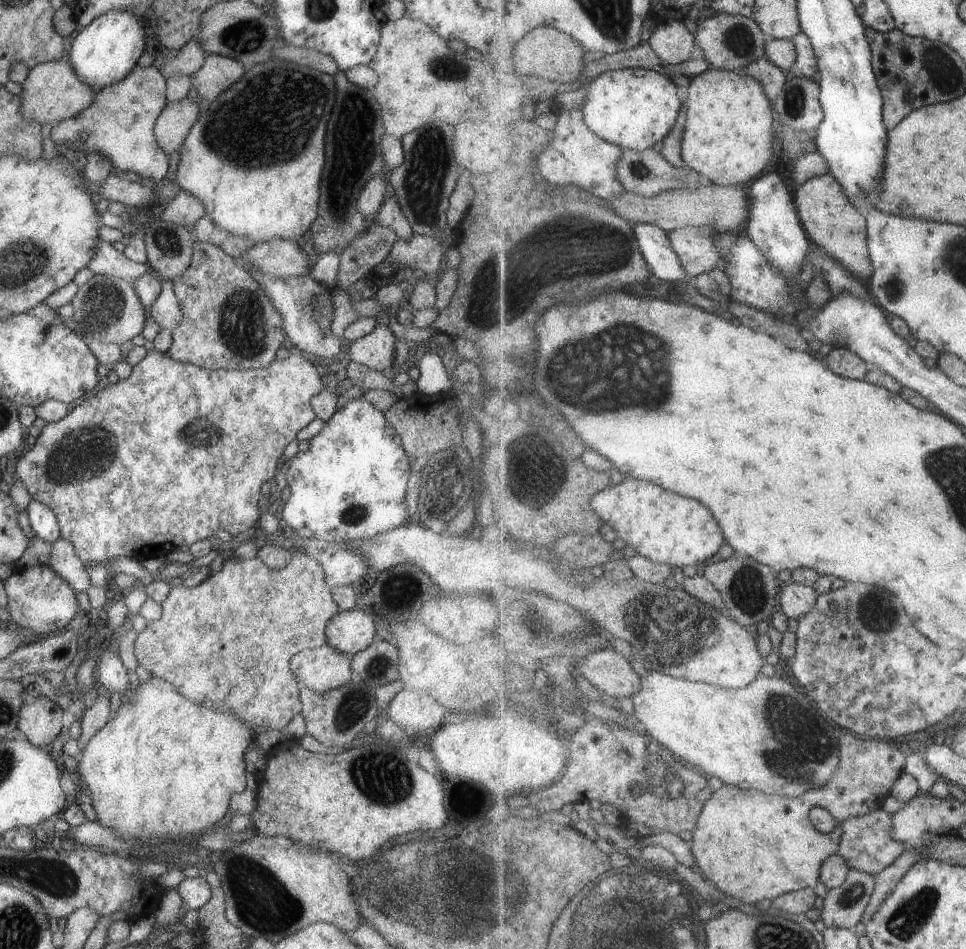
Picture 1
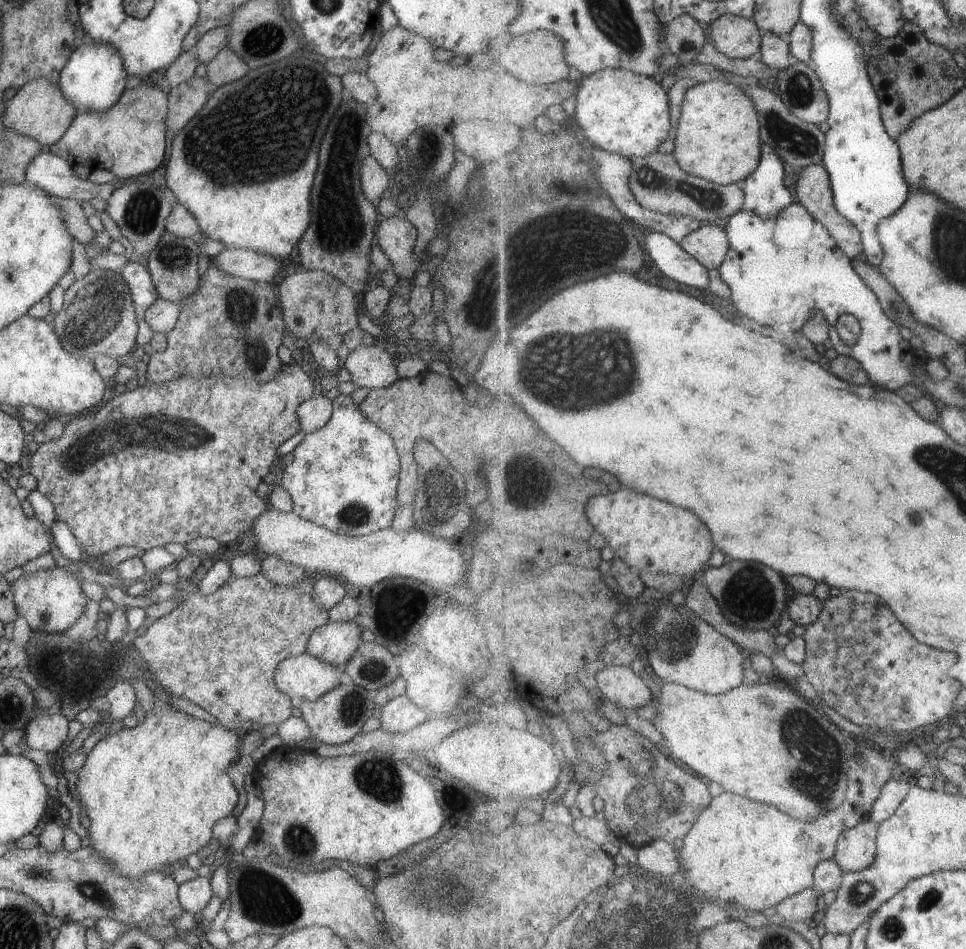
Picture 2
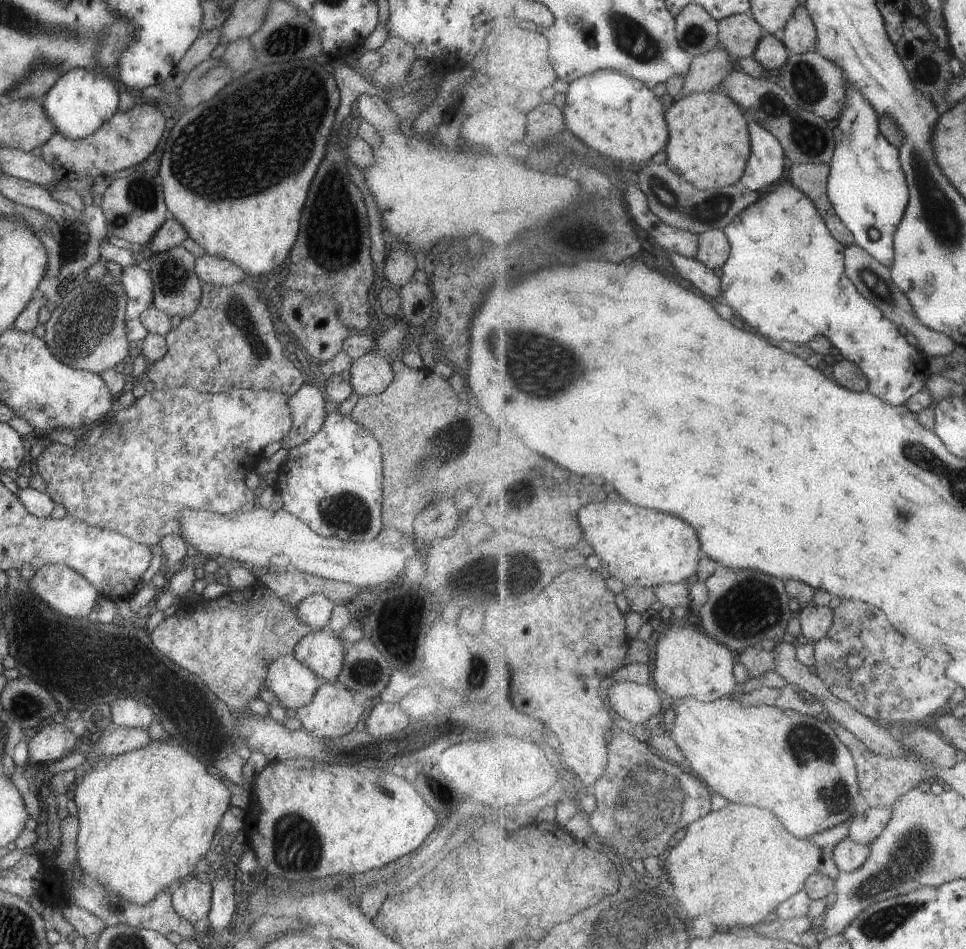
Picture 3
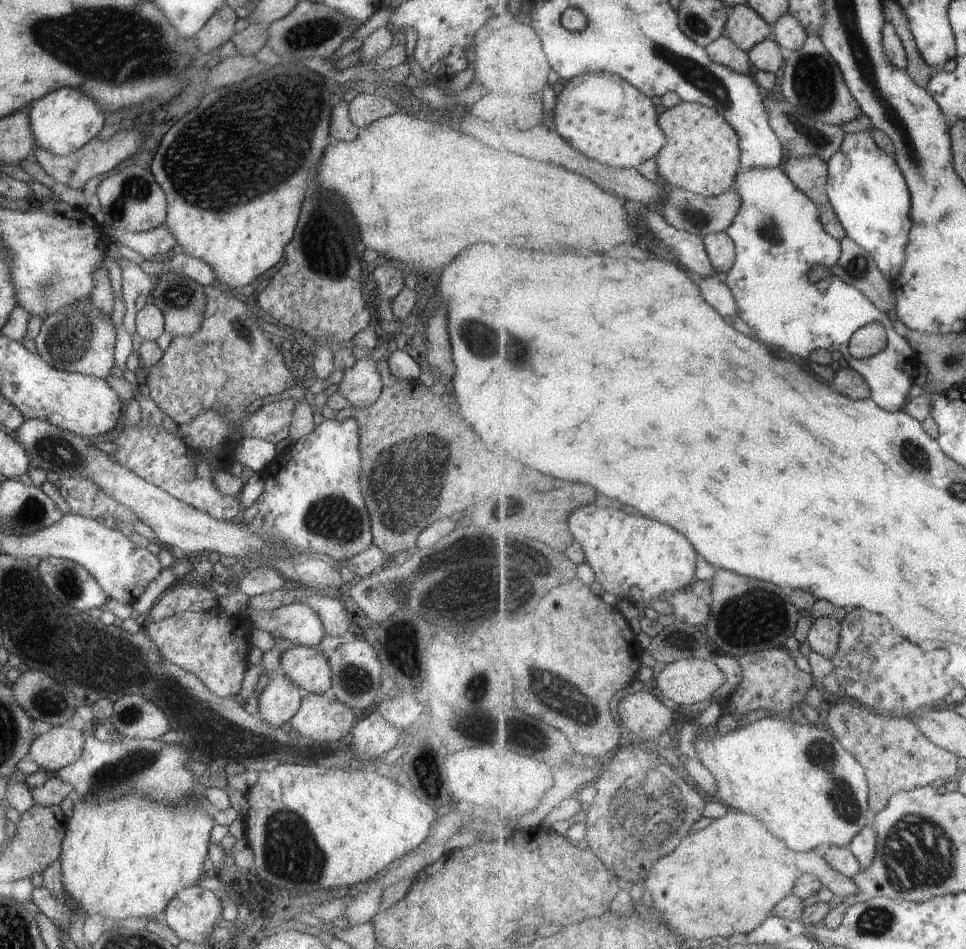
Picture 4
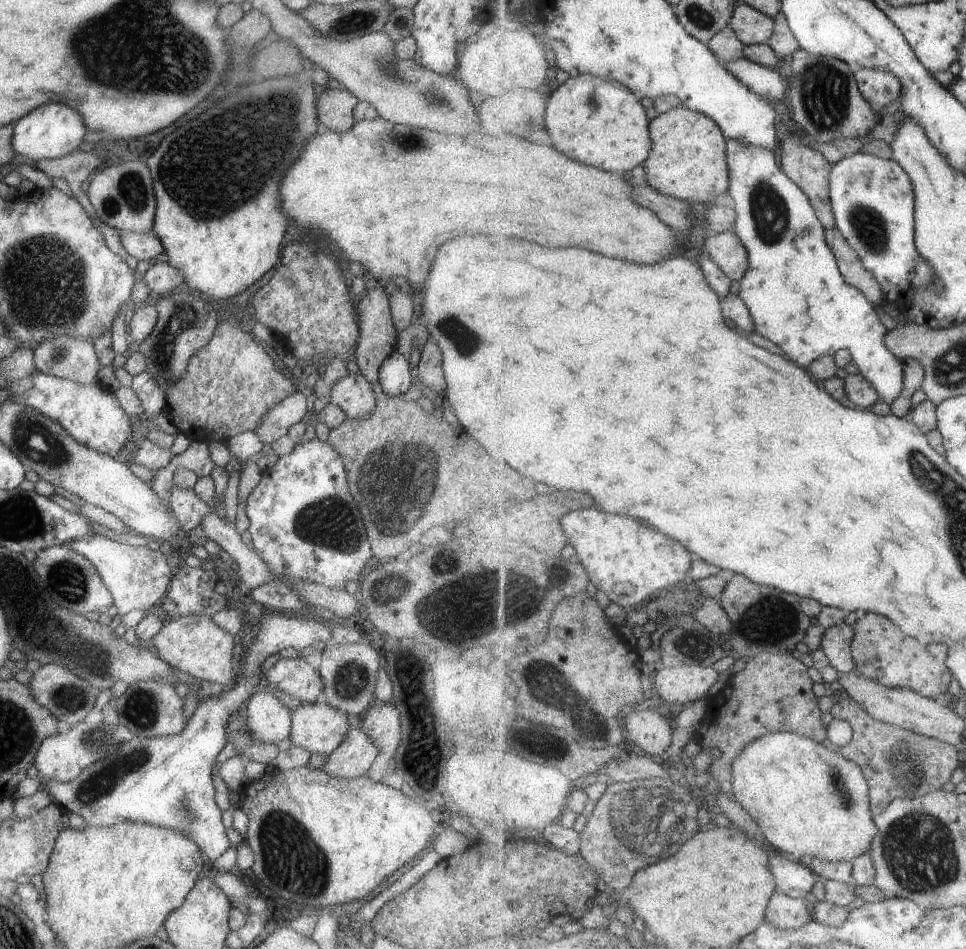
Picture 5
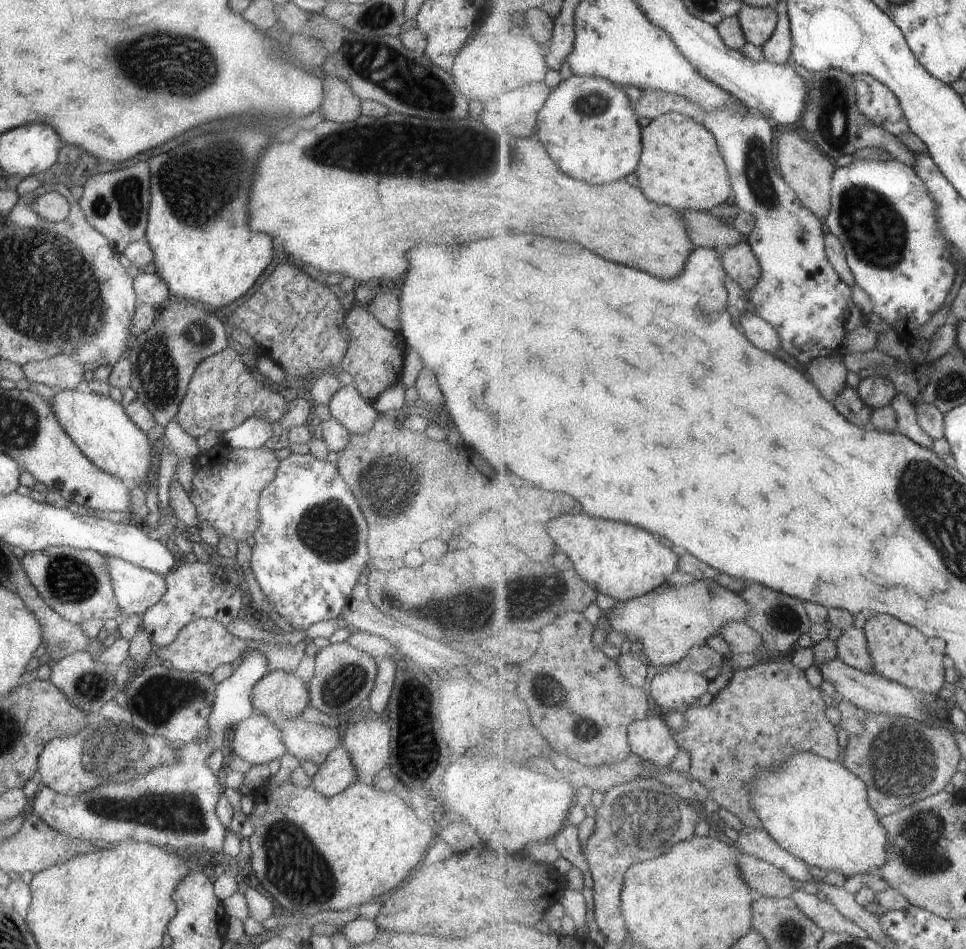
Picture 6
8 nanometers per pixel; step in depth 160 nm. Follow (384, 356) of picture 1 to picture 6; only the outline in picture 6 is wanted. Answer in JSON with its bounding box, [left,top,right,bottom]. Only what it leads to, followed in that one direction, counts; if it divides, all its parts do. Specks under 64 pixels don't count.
[326,384,378,435]

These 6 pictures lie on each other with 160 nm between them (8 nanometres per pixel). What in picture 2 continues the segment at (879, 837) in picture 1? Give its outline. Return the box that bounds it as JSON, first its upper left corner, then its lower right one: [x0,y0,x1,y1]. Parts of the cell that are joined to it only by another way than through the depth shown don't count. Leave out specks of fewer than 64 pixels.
[833,822,880,872]

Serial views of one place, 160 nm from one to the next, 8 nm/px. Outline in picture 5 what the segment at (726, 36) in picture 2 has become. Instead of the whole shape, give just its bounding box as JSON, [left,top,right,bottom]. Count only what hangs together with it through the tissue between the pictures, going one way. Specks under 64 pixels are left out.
[730,1,774,45]

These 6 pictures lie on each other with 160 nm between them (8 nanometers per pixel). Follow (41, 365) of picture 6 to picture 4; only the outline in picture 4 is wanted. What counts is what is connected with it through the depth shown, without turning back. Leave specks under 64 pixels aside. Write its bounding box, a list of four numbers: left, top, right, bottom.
[34,298,116,379]

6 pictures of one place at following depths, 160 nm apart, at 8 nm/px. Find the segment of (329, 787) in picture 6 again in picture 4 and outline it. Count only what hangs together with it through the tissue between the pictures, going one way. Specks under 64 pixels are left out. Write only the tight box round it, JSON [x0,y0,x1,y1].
[350,712,397,760]

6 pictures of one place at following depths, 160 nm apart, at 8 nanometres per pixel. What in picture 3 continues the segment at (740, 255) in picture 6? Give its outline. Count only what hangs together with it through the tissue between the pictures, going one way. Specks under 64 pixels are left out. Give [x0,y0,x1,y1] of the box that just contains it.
[697,230,730,271]

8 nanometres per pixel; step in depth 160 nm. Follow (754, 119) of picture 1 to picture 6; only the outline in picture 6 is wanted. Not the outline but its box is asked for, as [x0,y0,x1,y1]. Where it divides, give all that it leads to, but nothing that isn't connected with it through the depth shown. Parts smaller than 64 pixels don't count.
[635,113,733,211]

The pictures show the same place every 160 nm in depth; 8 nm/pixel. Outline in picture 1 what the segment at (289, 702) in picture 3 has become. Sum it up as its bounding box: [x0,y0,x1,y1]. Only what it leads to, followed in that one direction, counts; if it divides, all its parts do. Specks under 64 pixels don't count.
[288,644,353,693]

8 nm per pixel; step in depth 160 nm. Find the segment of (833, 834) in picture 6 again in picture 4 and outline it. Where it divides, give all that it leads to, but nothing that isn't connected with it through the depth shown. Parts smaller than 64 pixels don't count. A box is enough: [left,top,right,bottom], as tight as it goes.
[695,717,871,852]

